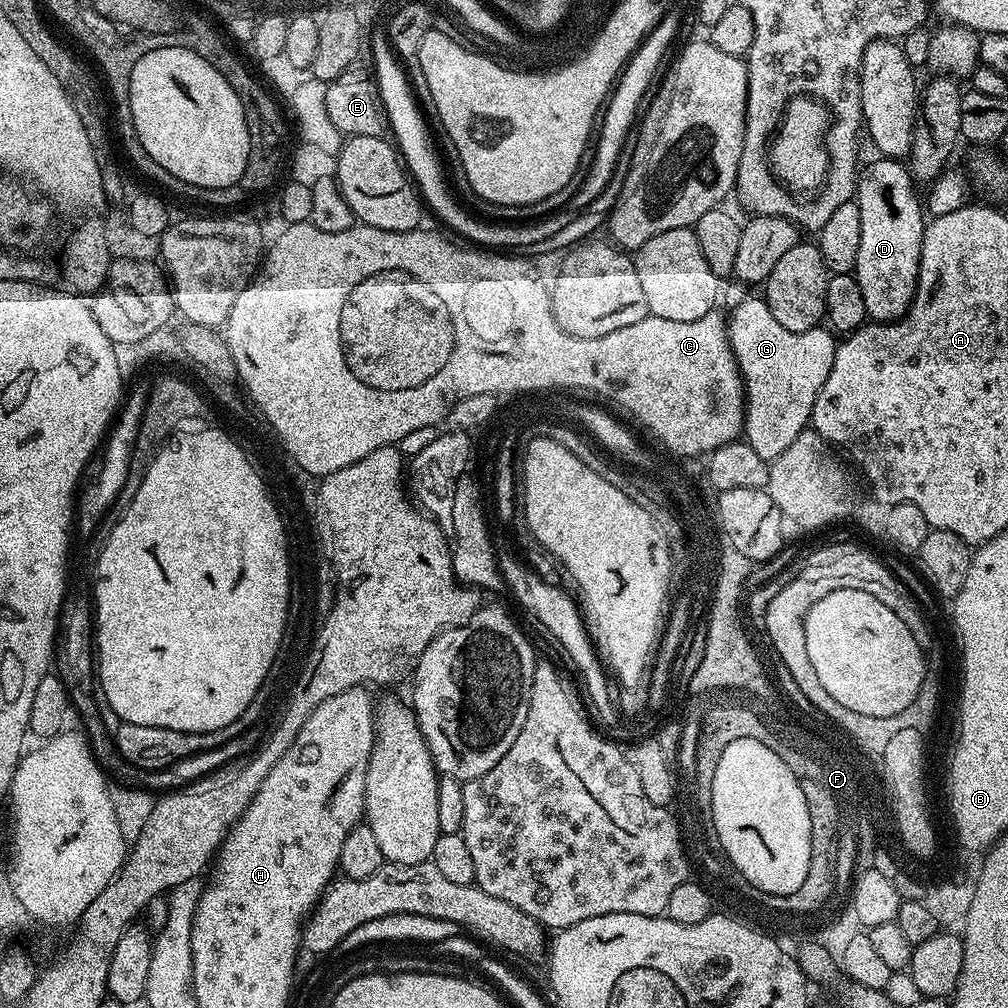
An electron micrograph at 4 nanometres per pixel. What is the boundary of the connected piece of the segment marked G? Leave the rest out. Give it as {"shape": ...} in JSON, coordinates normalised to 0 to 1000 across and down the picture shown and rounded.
{"shape":[[[753,293],[738,298],[721,314],[722,338],[738,378],[737,436],[763,458],[781,446],[784,438],[803,424],[815,379],[827,363],[830,334],[820,324],[799,329],[780,327],[764,312],[762,299]]]}

